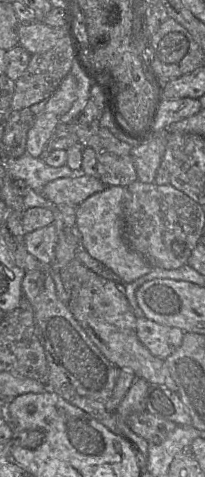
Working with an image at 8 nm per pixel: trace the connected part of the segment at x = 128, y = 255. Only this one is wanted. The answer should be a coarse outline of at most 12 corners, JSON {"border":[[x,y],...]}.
{"border":[[126,187],[76,207],[89,255],[129,284],[151,265],[125,240]]}

